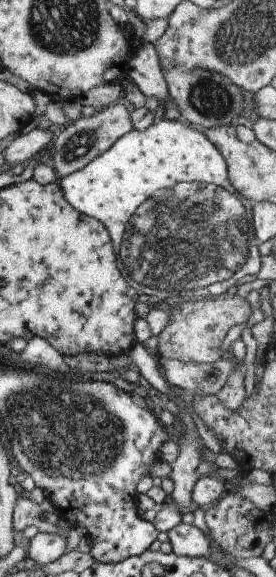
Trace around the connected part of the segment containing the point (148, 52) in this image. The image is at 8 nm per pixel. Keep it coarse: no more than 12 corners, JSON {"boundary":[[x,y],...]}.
{"boundary":[[153,44],[130,58],[127,76],[145,98],[154,97],[164,119],[180,121],[168,97]]}

